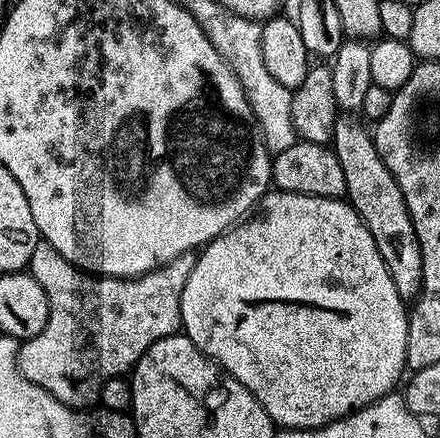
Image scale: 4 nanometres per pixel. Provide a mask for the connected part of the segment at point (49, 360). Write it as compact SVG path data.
M38 240L27 271L36 279L39 287L45 289L49 300L49 318L47 327L43 327L39 335L21 342L17 366L23 379L35 383L35 387L43 387L48 396L59 399L70 409L85 411L96 406L101 399L103 383L116 377L125 377L137 366L138 359L144 355L147 347L151 347L151 343L159 343L159 339L174 336L181 329L183 287L196 262L196 256L186 255L176 257L162 269L153 269L142 277L98 277L77 268L63 259L55 247Z

